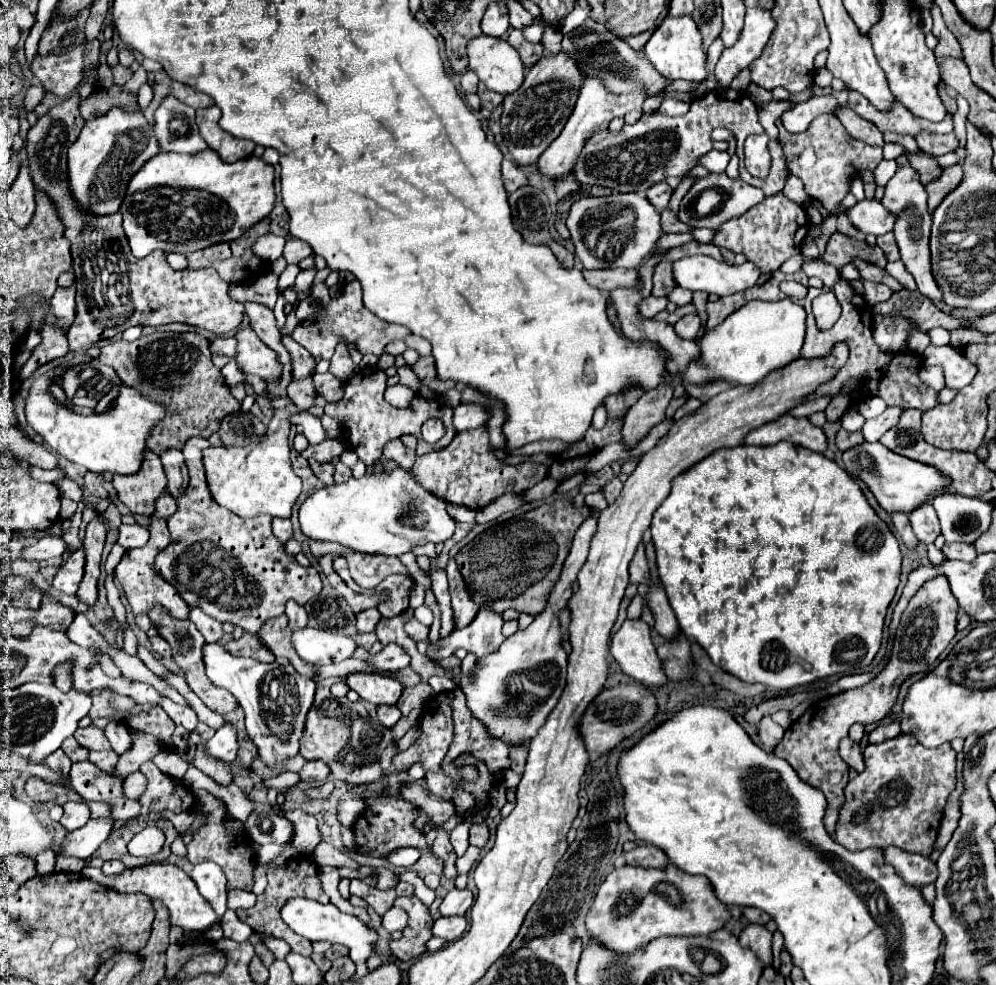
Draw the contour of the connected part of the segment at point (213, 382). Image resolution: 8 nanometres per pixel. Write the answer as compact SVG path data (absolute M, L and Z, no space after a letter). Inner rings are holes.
M165 332L165 334L153 334L153 338L141 336L135 342L117 340L101 348L99 362L115 368L117 376L123 380L125 386L135 388L137 392L141 392L143 398L155 404L161 404L165 408L165 418L151 428L151 434L147 438L147 448L151 448L155 454L161 454L165 448L171 448L171 446L181 448L183 440L189 440L191 436L209 438L213 432L217 432L219 420L223 420L223 416L237 412L241 408L241 404L231 396L221 370L211 362L209 340L197 332L183 332L183 334Z

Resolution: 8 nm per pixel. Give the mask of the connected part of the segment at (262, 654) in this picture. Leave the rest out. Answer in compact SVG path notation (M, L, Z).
M243 632L243 636L239 640L237 638L229 640L227 644L223 644L223 648L227 652L235 654L235 656L243 656L245 654L245 656L251 656L251 658L255 658L259 662L273 662L275 660L275 656L257 642L257 636L249 634L249 632Z

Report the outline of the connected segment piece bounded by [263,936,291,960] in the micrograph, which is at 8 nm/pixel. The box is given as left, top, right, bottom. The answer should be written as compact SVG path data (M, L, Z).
M263 936L263 942L265 942L265 946L275 954L275 958L277 958L277 960L285 960L285 958L287 958L287 954L291 952L291 948L289 948L283 940L279 940L279 938Z

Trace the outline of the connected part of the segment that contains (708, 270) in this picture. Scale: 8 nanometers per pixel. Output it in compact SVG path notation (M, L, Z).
M689 256L689 258L681 258L673 264L673 272L675 272L675 282L681 288L687 288L691 292L701 290L707 294L717 294L717 296L727 296L727 294L735 294L735 292L743 292L747 288L751 288L757 280L759 280L759 268L753 262L745 262L741 266L735 264L725 264L725 262L717 262L711 256Z

